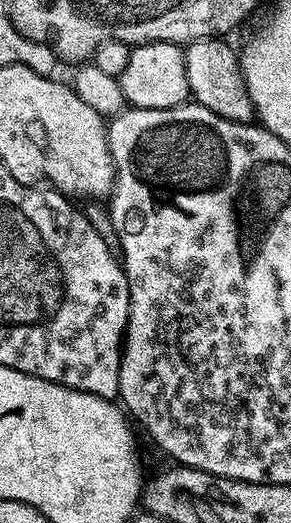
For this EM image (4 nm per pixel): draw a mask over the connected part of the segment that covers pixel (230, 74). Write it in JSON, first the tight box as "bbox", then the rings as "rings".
{"bbox":[184,37,256,122],"rings":[[[223,37],[200,38],[187,43],[184,50],[185,72],[188,77],[189,95],[200,106],[210,108],[218,116],[235,122],[252,122],[256,106],[246,88],[244,74],[240,71],[237,51],[227,46]]]}

